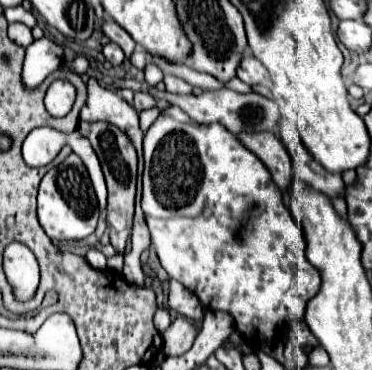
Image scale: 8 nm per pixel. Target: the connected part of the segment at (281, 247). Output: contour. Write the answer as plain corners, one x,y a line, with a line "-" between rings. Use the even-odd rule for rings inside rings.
169,106
169,108
161,110
159,118
155,120
155,124
145,134
143,150
145,150
145,170
143,170
141,208
145,212
145,220
149,232
151,232
151,246
157,252
159,262
165,268
165,272
171,278
179,280
187,290
191,290
201,300
201,304
207,310
223,310
223,312
231,314
233,320
235,320
235,330
251,346
259,346
263,342
271,342
277,336
275,332
277,332
277,328
281,324
301,322
303,320
303,314
305,314
307,302
317,294
317,290
321,286
321,276
319,276
319,270
315,270
315,266
311,266
311,262
307,262
307,256
305,256
307,240
305,240
303,228
299,228
295,224
295,218
291,216
289,208
283,204
281,190
271,180
271,174
265,168
265,164
251,150
243,148
243,144
225,126
219,126
219,124
211,124
211,126
193,124
189,120
189,116
183,110
175,108
175,106

